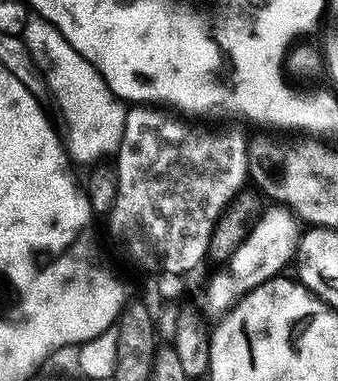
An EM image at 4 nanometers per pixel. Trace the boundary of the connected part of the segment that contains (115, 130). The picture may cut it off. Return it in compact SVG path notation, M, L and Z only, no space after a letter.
M29 17L28 22L24 25L22 35L26 48L30 56L36 61L36 66L40 73L44 75L44 83L48 85L48 91L51 97L56 97L56 106L60 109L60 114L64 117L64 126L68 129L68 138L66 134L66 149L69 159L73 163L88 162L87 164L97 163L106 154L115 155L120 149L120 141L124 135L124 125L128 110L125 103L117 98L116 93L106 84L104 77L92 67L92 63L87 62L74 47L62 36L62 32L53 22L48 22L42 17Z

